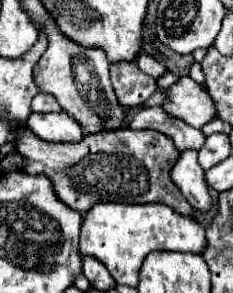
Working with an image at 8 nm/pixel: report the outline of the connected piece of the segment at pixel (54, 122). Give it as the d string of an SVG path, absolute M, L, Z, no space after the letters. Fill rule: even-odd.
M32 113L28 117L30 131L48 143L78 143L84 137L80 125L68 113Z

